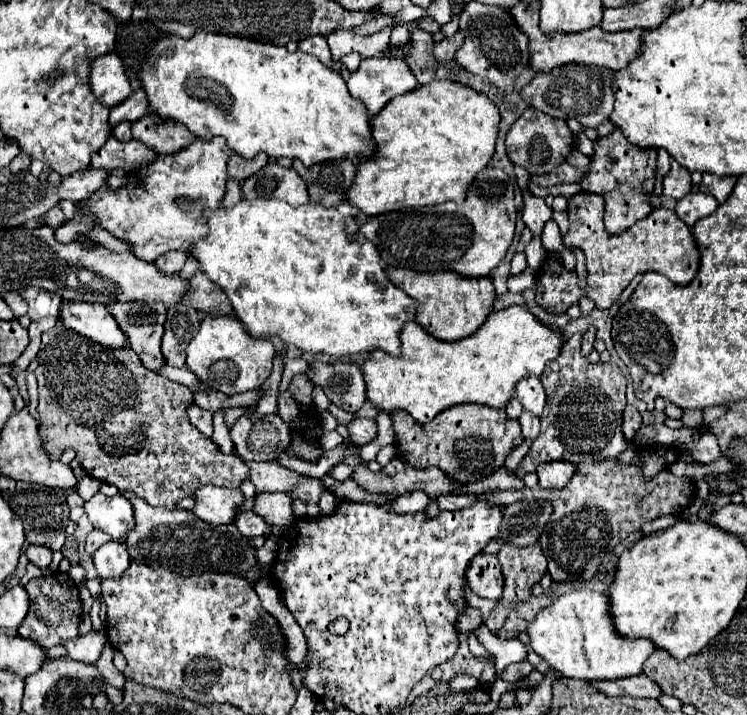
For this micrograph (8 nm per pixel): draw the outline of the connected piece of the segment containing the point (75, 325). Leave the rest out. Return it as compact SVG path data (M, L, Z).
M65 303L59 311L59 319L65 327L85 335L105 347L125 347L125 335L117 327L117 321L109 315L101 303Z

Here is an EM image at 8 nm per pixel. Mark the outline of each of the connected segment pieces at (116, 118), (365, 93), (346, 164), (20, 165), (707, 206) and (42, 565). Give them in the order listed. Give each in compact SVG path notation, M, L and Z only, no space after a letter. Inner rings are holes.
M139 89L129 99L125 99L125 103L121 103L121 105L111 109L109 125L115 127L121 121L133 123L133 121L141 119L143 115L147 115L147 103L145 103L145 93L141 93L141 89Z
M383 55L383 57L361 59L361 65L357 73L349 77L347 87L349 93L355 99L359 99L373 117L393 97L417 89L417 79L413 79L403 59Z
M295 159L293 169L305 179L311 203L337 207L347 201L347 191L355 175L355 163L351 159L325 161L313 167L305 167L299 159Z
M23 151L11 161L11 165L9 165L9 169L11 169L11 173L19 173L19 171L29 171L29 167L31 167L31 157L29 155L25 155Z
M689 193L683 199L677 201L675 213L677 217L687 223L689 227L695 225L695 221L699 221L701 217L711 215L717 209L717 201L713 199L713 195L705 195L705 193Z
M29 545L27 549L25 549L25 555L27 555L27 559L31 561L31 563L35 563L39 569L49 569L49 565L51 565L51 551L49 551L49 547L37 547L37 545Z

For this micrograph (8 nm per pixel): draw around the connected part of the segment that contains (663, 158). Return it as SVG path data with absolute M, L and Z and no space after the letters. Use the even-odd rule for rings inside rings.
M659 149L657 153L657 173L659 177L665 177L671 169L671 159L669 159L669 153L665 149Z

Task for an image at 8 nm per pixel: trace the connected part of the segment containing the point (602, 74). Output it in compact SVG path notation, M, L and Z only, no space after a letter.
M569 63L565 67L557 67L549 73L537 73L529 85L525 85L519 95L521 99L551 115L551 117L561 117L561 119L577 119L583 127L597 127L599 123L607 121L609 115L613 113L613 101L615 95L611 93L611 81L613 81L613 71L603 69L603 67L581 67L579 63Z

